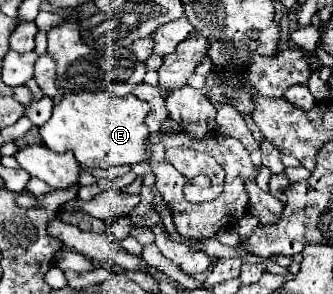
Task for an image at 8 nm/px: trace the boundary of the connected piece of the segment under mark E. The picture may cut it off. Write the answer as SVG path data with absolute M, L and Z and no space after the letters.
M71 92L61 98L59 104L55 104L53 116L43 126L39 126L39 136L43 144L55 152L71 150L81 166L133 166L145 162L143 142L149 134L145 124L147 112L149 104L133 94L119 98L109 92Z

